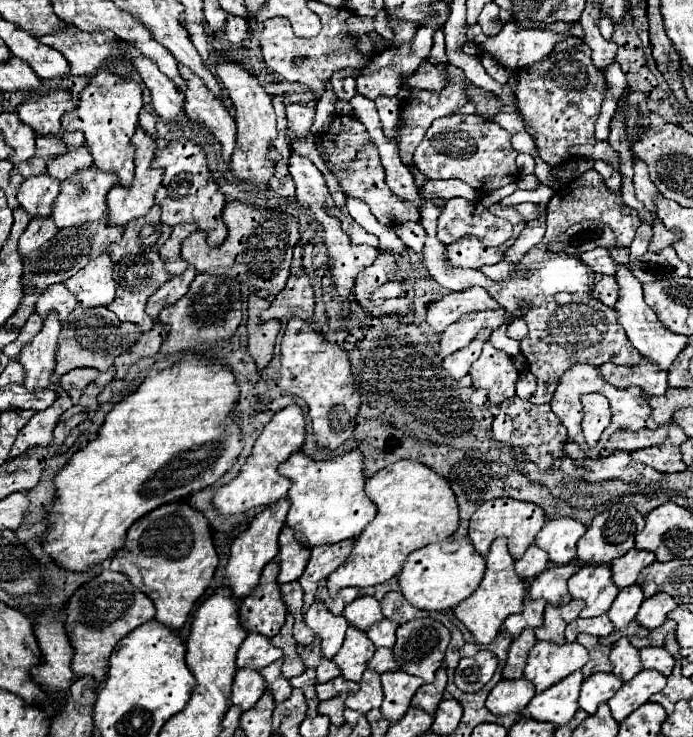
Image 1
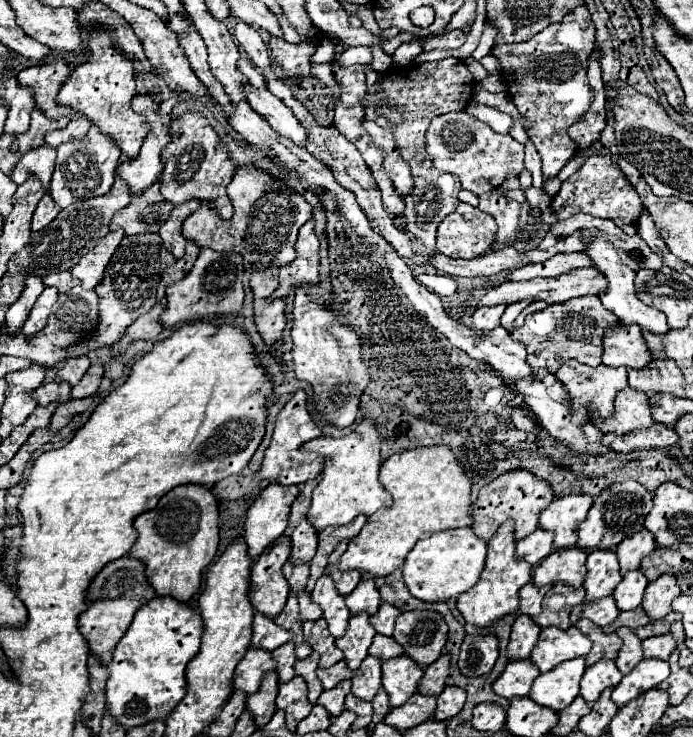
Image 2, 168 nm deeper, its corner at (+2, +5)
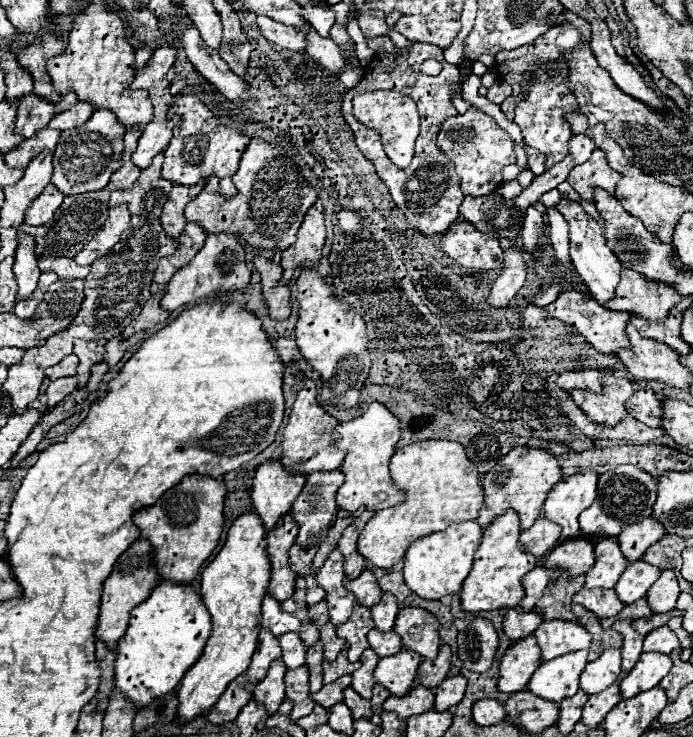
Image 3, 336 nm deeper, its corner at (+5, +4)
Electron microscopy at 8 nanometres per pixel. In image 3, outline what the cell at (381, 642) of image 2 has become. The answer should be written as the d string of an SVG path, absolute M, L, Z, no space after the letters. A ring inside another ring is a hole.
M374 628L372 632L368 632L368 642L370 642L370 648L374 648L380 658L382 658L382 656L398 654L398 652L402 650L400 636L396 636L394 630L390 630L390 632L380 632L380 630Z

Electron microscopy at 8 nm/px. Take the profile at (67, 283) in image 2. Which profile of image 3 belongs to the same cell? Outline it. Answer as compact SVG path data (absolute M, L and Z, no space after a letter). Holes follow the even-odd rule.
M44 256L40 258L38 266L40 270L56 272L60 278L86 278L90 272L90 266L80 266L66 256Z

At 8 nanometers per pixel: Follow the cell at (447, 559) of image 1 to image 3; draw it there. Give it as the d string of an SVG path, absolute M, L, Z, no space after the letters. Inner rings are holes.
M460 522L448 526L444 532L434 532L430 536L412 542L412 546L404 556L406 586L426 600L438 600L442 596L460 592L466 576L472 570L474 552L480 544L480 538L482 528L478 526L478 522Z

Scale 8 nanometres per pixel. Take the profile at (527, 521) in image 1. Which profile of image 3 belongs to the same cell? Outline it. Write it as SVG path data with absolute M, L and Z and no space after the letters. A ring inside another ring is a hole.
M516 446L508 454L504 454L496 466L496 470L488 472L484 476L484 506L478 514L478 524L484 528L488 526L496 516L500 516L504 510L512 508L520 516L522 530L532 526L534 520L542 512L542 504L552 490L556 482L562 480L562 470L556 458L550 450L544 448L528 448L528 446Z

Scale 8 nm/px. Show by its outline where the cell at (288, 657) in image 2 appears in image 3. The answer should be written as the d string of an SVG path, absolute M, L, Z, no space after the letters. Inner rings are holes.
M298 632L282 634L280 636L280 646L282 646L282 660L284 660L286 668L296 668L296 666L302 666L304 664L306 646L300 640Z

